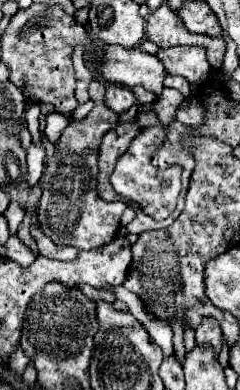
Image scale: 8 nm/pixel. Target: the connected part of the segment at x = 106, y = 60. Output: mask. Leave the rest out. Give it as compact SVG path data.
M104 46L98 62L100 76L108 82L122 84L128 88L144 86L156 98L162 96L164 78L168 76L158 56L146 54L140 48L126 50L122 46Z

